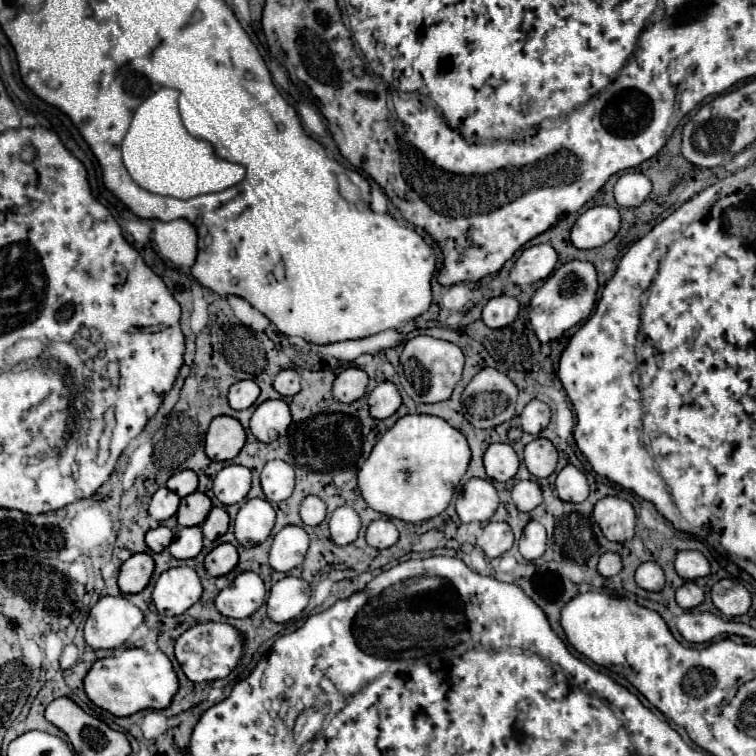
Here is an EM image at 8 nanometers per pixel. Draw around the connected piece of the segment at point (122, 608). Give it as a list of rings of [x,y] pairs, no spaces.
[[[103,596],[85,622],[85,640],[91,648],[117,648],[143,622],[143,612],[123,596]]]

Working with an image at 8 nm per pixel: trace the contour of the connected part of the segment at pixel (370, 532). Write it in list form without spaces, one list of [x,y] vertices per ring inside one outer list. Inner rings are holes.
[[[381,518],[381,520],[373,520],[367,528],[367,534],[365,534],[369,546],[373,548],[389,548],[397,542],[399,538],[399,532],[395,528],[395,524],[389,520],[389,518]]]

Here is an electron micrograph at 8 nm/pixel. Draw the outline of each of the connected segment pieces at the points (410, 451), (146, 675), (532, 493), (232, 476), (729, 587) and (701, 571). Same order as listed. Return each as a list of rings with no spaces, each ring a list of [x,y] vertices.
[[[403,416],[375,444],[359,470],[359,488],[365,502],[391,518],[421,522],[439,516],[451,502],[453,490],[463,478],[471,452],[465,436],[437,416]]]
[[[127,648],[119,656],[97,660],[87,672],[83,686],[85,686],[85,694],[93,704],[115,716],[131,716],[147,708],[153,710],[167,708],[179,688],[169,658],[161,650],[149,654],[143,648]]]
[[[519,480],[513,486],[511,496],[513,496],[513,504],[521,512],[529,512],[529,510],[533,510],[535,506],[541,504],[541,488],[535,480]]]
[[[225,466],[213,480],[213,492],[221,504],[241,502],[251,488],[251,472],[245,466]]]
[[[719,580],[711,588],[711,600],[717,610],[729,618],[743,616],[751,606],[749,590],[735,580]]]
[[[683,550],[677,554],[675,570],[683,580],[695,580],[709,574],[709,562],[697,550]]]

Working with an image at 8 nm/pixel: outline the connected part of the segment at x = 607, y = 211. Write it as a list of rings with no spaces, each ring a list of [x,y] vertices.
[[[595,206],[585,210],[571,228],[575,248],[599,248],[619,232],[621,216],[613,206]]]

